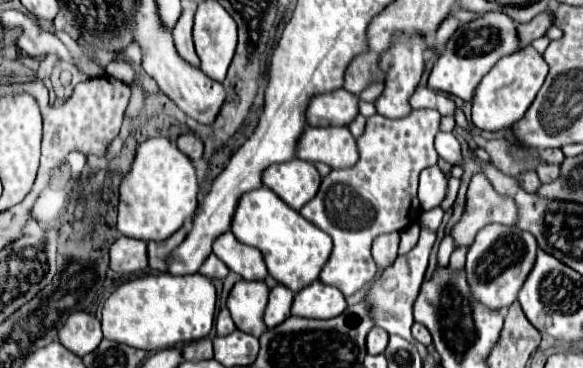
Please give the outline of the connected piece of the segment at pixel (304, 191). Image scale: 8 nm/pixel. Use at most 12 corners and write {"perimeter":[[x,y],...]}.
{"perimeter":[[292,159],[264,169],[262,183],[292,209],[316,195],[312,163]]}

